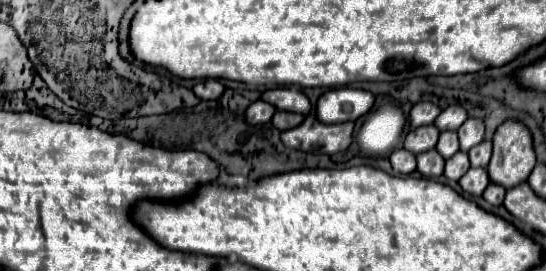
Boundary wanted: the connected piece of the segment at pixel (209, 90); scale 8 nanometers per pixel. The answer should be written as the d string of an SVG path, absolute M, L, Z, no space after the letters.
M203 80L193 86L193 92L201 100L215 100L223 94L223 86L217 80Z

